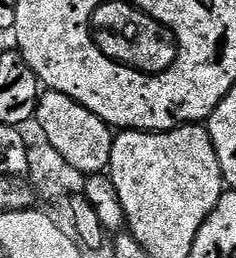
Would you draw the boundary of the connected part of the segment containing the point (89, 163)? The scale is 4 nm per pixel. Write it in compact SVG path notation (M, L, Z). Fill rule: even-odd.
M46 89L37 99L36 118L43 124L43 132L47 132L47 140L51 140L55 152L63 156L66 167L71 171L78 170L81 176L102 173L111 160L114 131L104 123L95 112L89 112L71 96Z

